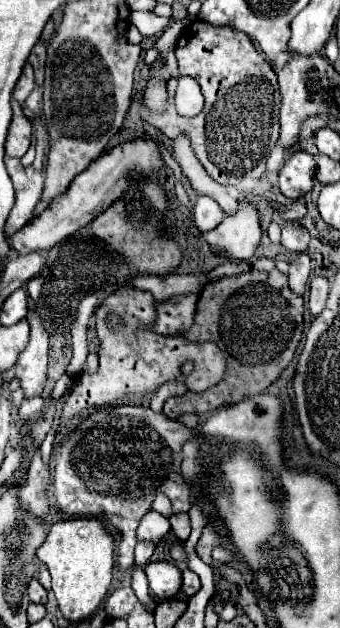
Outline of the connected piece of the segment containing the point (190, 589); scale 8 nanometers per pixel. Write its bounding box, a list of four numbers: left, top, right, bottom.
[181,570,201,598]

